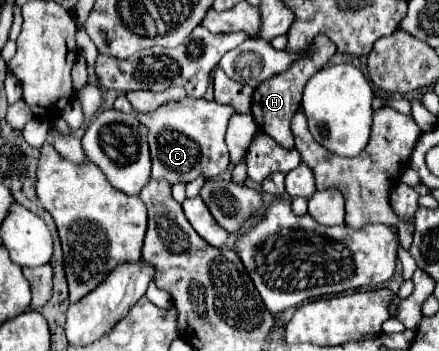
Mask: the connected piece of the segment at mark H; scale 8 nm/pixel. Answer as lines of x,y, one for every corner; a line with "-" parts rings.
318,37
312,45
316,45
316,51
308,57
308,59
300,59
296,61
288,71
280,73
280,75
274,75
272,79
268,81
262,81
256,91
254,91
254,101
252,101
252,115
258,123
258,127
268,133
278,145
284,145
288,149
294,147
294,137
292,137
292,131
290,131
290,119
292,115
296,113
298,105
300,105
300,99
302,99
302,91
304,91
304,85
308,83
308,79
320,69
324,67
324,63
336,53
336,47
332,45
330,39
326,37

